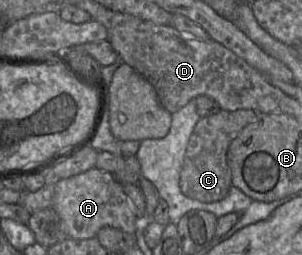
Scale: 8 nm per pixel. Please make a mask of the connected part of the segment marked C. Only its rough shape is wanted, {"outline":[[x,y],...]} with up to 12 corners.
{"outline":[[259,114],[199,119],[180,172],[186,197],[213,203],[232,186],[228,148]]}

